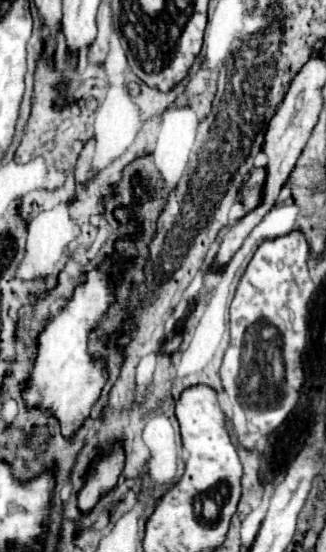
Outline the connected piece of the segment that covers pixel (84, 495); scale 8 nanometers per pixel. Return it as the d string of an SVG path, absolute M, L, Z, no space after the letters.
M118 441L112 445L110 453L98 457L92 471L88 473L88 479L78 493L78 511L88 515L96 507L96 503L116 487L122 469L124 469L124 447Z

